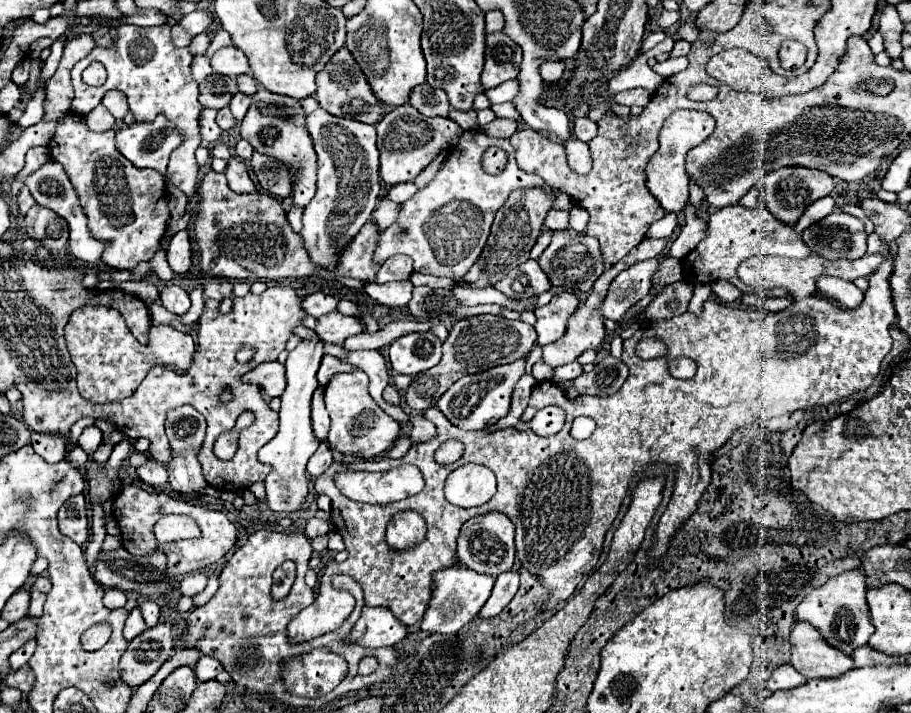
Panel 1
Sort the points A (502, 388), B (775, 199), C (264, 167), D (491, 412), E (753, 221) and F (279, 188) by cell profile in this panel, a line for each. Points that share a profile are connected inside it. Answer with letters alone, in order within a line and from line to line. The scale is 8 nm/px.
A D
B
C F
E

